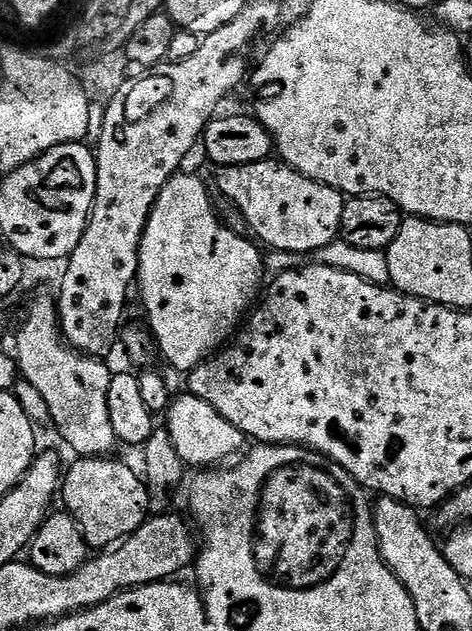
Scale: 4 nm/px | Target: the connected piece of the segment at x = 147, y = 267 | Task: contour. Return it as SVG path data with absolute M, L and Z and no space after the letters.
M185 174L173 176L167 182L150 211L138 259L136 288L142 291L142 304L150 319L148 328L152 339L160 356L183 374L189 374L205 364L235 335L264 288L264 256L261 251L258 253L259 245L253 239L232 231L219 220L206 186L205 179Z

